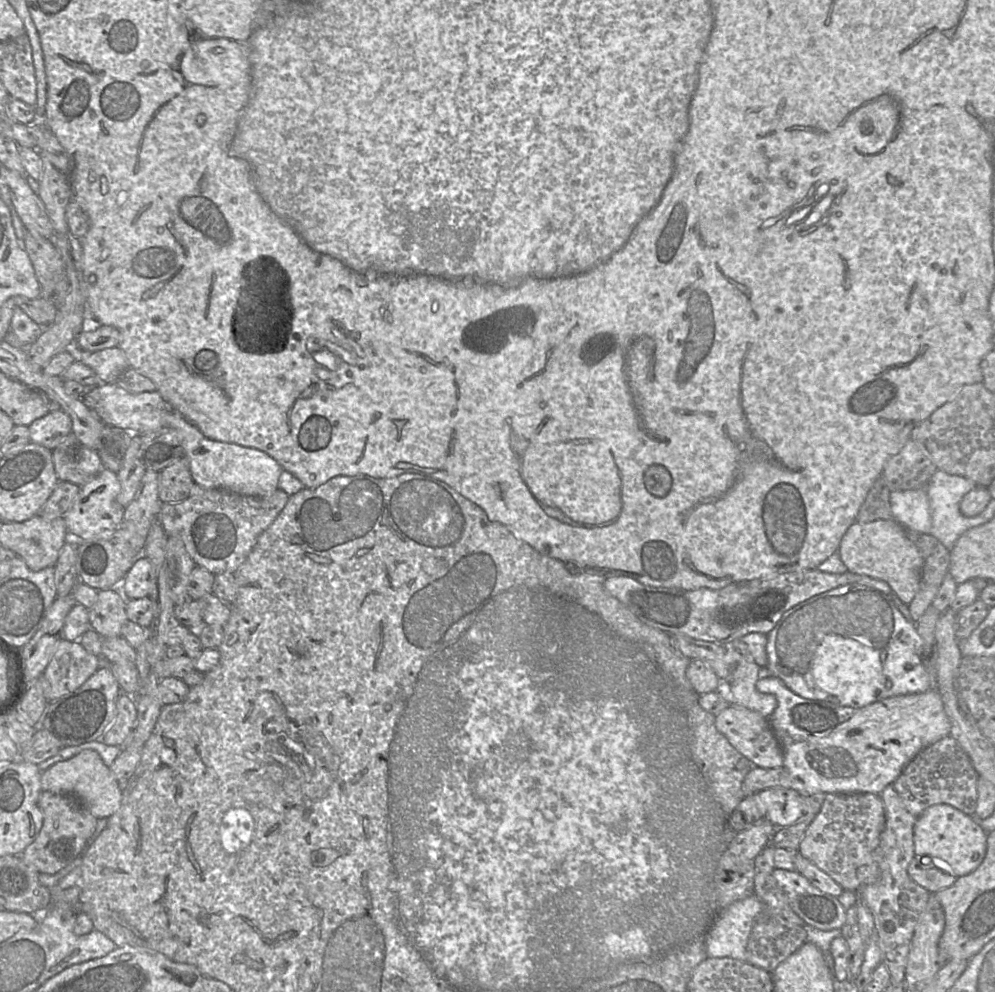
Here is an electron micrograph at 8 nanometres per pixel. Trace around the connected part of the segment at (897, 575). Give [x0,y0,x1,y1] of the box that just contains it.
[837,520,923,605]

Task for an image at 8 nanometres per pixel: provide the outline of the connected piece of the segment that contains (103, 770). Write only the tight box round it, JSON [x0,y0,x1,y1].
[41,750,122,818]

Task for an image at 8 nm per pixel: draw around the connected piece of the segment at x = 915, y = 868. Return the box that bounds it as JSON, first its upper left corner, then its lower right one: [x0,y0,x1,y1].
[908,855,958,893]

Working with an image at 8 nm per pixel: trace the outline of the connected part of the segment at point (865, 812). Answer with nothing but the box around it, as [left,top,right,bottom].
[797,794,885,891]

